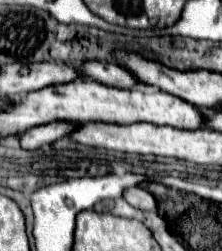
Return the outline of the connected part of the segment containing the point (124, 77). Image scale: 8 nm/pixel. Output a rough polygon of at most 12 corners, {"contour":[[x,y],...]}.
{"contour":[[84,61],[74,67],[86,71],[86,79],[128,89],[134,75],[114,61]]}

